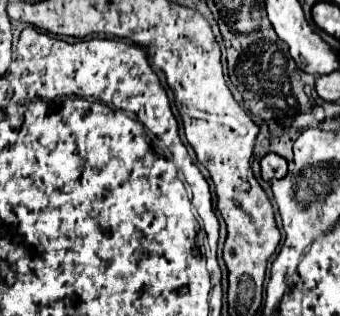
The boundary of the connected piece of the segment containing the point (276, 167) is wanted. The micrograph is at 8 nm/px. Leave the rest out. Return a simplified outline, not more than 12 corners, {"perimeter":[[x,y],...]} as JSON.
{"perimeter":[[269,153],[261,159],[265,181],[283,179],[289,163]]}

